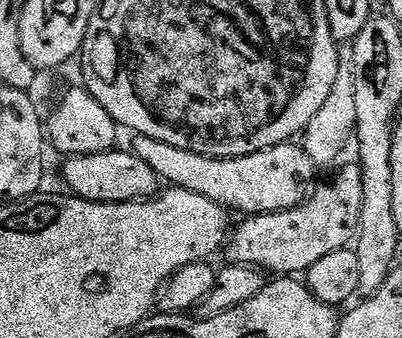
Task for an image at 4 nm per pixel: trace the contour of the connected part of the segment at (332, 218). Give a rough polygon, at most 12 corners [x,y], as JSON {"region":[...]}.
{"region":[[362,168],[312,197],[233,228],[230,259],[274,277],[304,273],[355,242]]}

